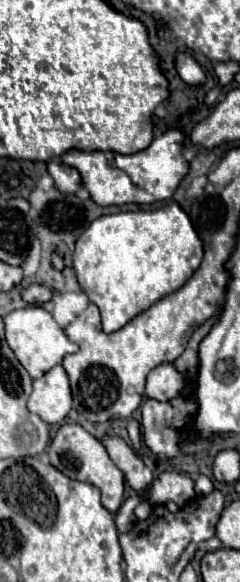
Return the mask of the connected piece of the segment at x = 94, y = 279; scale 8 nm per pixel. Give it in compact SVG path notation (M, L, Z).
M176 204L160 210L118 212L96 218L76 240L74 270L80 288L100 308L104 332L116 332L166 294L178 290L202 262L202 240Z

